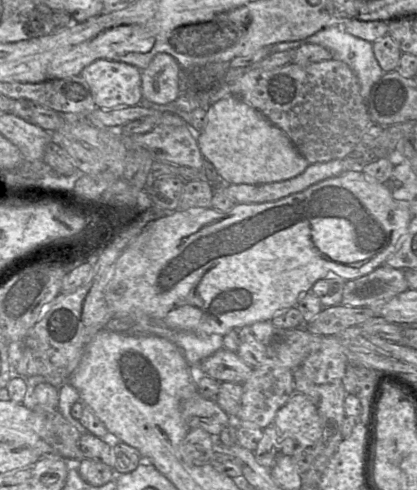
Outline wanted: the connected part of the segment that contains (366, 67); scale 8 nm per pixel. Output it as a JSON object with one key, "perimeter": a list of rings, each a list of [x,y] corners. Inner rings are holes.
{"perimeter":[[[338,24],[338,25],[330,26],[323,30],[320,30],[316,32],[315,34],[302,40],[276,43],[270,46],[270,49],[271,49],[271,53],[286,51],[286,50],[295,50],[296,48],[300,47],[303,44],[321,45],[322,47],[326,48],[331,53],[333,59],[342,61],[345,64],[347,64],[358,79],[358,82],[360,85],[360,93],[366,105],[366,100],[369,96],[372,86],[385,73],[381,69],[380,65],[378,64],[374,56],[372,43],[348,34],[344,30],[344,25]]]}

